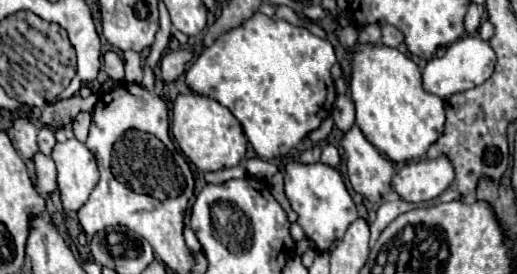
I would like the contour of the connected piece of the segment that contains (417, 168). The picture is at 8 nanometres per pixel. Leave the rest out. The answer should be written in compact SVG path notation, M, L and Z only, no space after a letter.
M448 156L436 160L408 162L392 180L392 188L406 202L424 202L438 198L454 182L454 166Z

